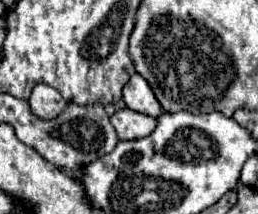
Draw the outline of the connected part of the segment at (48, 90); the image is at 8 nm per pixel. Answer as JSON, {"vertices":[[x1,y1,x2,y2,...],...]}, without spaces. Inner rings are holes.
{"vertices":[[36,85,32,89,32,95,30,95,28,103,30,103,32,113,40,119,54,119,66,107,66,101,62,99,60,91,56,91,50,85]]}

